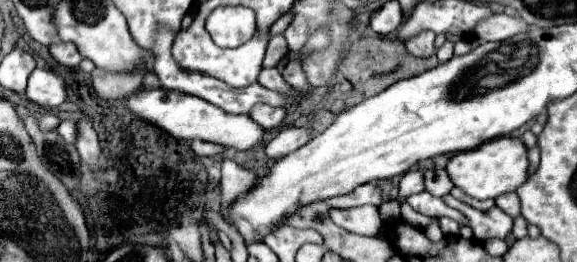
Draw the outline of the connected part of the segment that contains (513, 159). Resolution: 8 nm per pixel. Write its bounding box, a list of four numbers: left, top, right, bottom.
[446,138,528,200]

